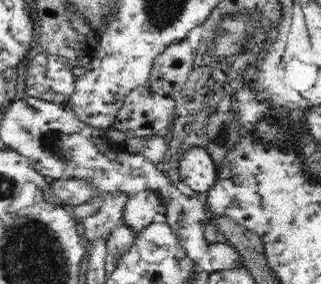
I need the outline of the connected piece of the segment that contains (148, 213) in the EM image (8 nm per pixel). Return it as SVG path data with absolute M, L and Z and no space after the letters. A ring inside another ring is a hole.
M156 189L137 191L126 201L122 223L141 231L162 210L163 197Z

